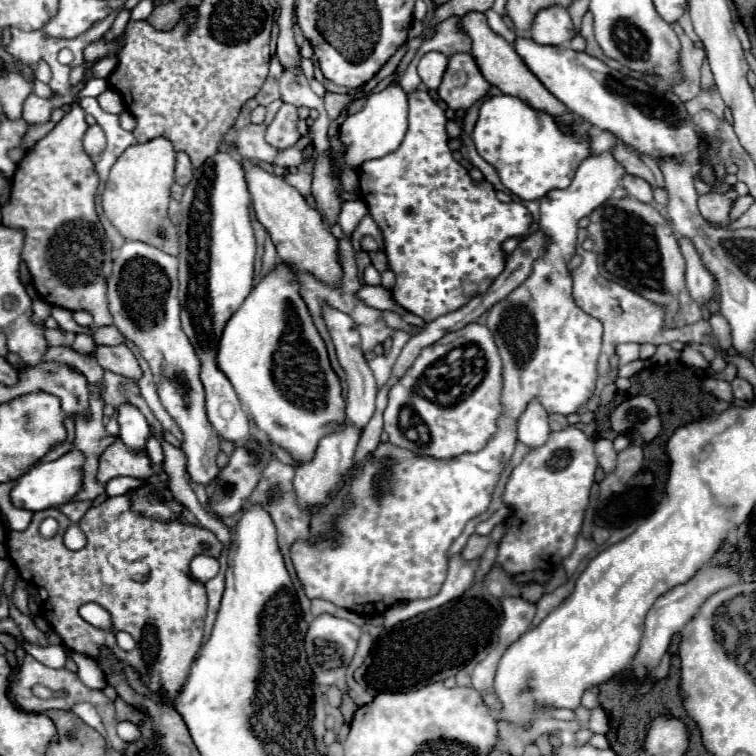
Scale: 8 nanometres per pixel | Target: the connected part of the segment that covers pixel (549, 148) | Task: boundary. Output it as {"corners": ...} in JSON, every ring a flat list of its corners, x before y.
{"corners":[[497,94,483,102,471,138,481,158,497,170,503,186,529,202,571,184,577,166,591,154,591,132,593,126,583,118,575,118,567,132,551,114,531,108,517,96]]}

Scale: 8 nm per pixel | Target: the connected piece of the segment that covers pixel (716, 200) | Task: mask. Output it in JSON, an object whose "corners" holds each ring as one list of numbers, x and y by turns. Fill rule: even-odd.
{"corners":[[729,188,727,192,719,194,719,192,709,192,699,196,697,204,699,204,699,212,705,220,709,222,719,222,719,224,727,224,729,218,729,210,733,206,733,202,739,198,739,194,735,192,735,188]]}

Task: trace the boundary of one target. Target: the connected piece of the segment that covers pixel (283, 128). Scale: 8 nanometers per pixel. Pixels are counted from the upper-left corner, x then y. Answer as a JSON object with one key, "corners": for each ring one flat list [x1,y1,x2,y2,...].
{"corners":[[283,104,283,106,279,108,273,124,267,128,265,140,267,140,271,146,279,148,279,150,289,148,289,146,293,146,293,144,301,138,297,124,299,124,297,106,293,106,293,104]]}

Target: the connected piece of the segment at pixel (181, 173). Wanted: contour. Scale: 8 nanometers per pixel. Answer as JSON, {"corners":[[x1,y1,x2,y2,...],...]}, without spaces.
{"corners":[[185,152,177,154,177,166,175,166,175,182,181,186,187,186,191,182,193,176,193,168,189,162,189,156,185,156]]}

